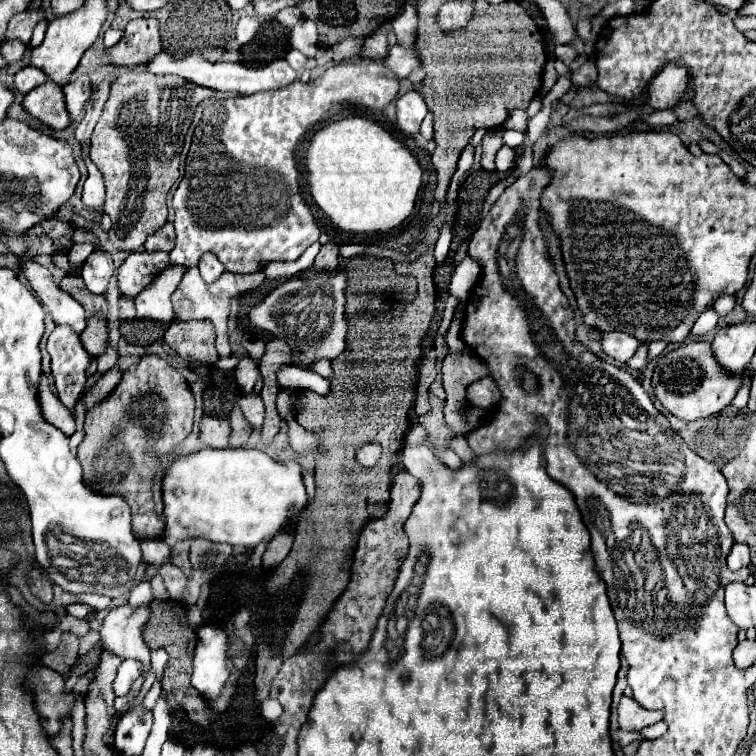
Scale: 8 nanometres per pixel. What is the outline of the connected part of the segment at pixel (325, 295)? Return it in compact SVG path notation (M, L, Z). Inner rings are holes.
M337 270L337 274L333 272L323 272L319 276L313 278L291 278L283 284L279 284L273 292L269 292L259 304L255 304L249 314L247 314L247 322L263 332L271 332L277 338L283 338L291 348L299 348L305 352L303 364L309 364L315 358L337 358L343 348L345 348L345 334L347 334L347 324L345 324L345 296L343 296L343 288L345 288L345 274L341 270Z

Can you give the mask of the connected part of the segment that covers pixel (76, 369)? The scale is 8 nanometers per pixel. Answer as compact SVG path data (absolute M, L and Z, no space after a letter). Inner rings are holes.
M55 326L47 340L47 352L51 356L51 374L59 390L59 400L67 408L73 408L85 390L87 368L93 358L81 346L79 334L69 326Z

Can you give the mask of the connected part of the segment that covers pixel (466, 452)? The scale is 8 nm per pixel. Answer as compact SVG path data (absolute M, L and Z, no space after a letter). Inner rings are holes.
M455 436L453 440L449 440L449 448L451 448L461 460L473 460L473 458L477 458L477 456L471 452L471 448L467 446L465 436Z

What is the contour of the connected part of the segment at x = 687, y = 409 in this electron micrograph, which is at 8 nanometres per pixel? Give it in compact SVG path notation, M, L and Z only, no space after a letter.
M689 342L659 358L653 370L653 392L667 412L683 420L699 420L717 414L731 404L741 386L741 376L725 372L711 354L709 342Z

